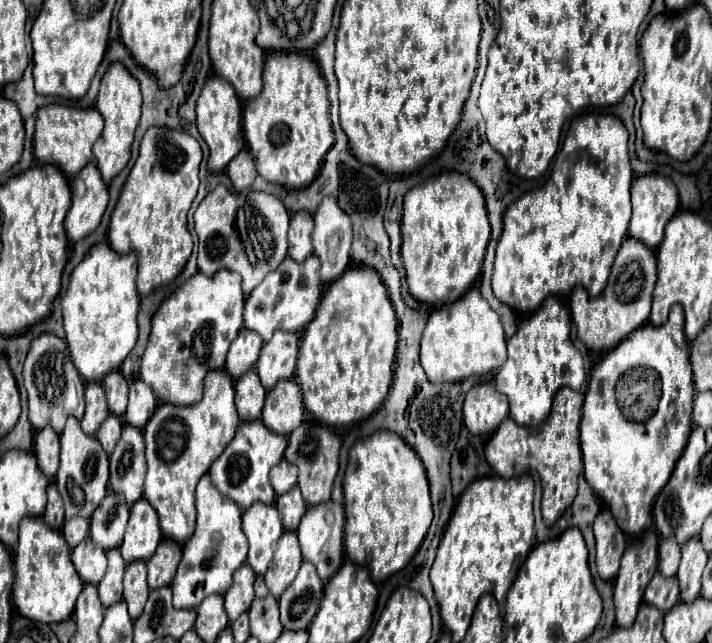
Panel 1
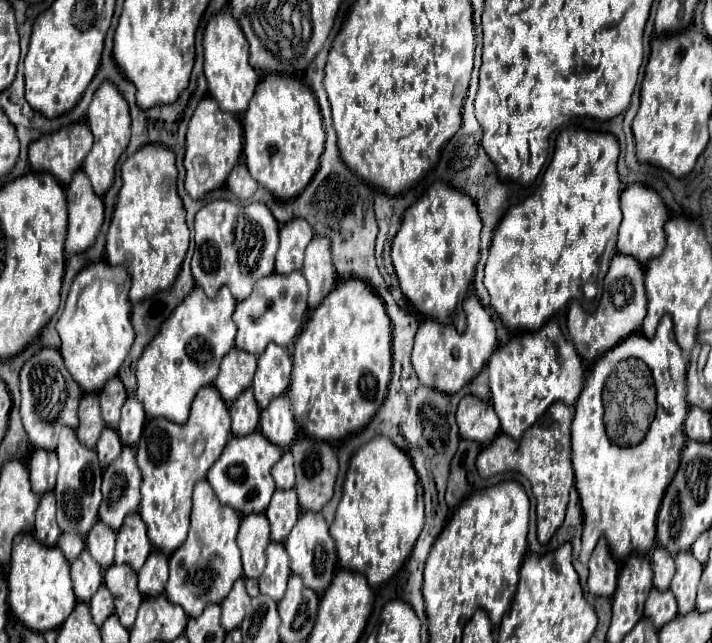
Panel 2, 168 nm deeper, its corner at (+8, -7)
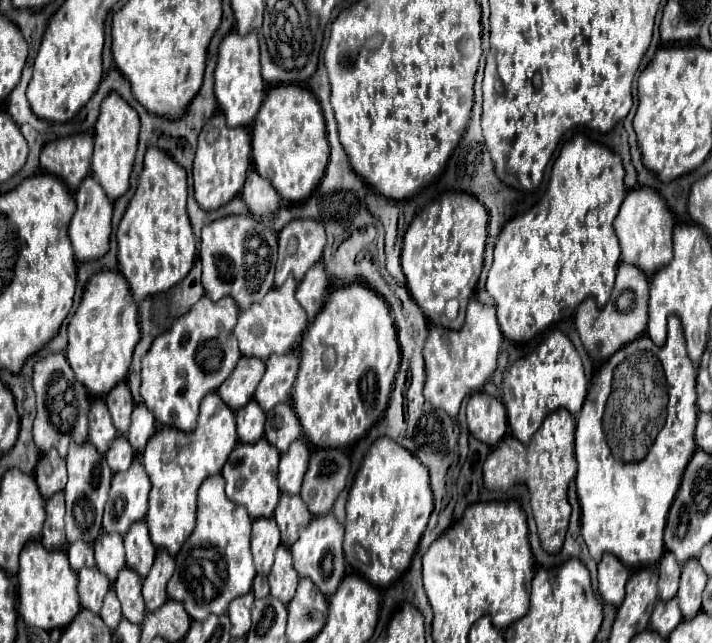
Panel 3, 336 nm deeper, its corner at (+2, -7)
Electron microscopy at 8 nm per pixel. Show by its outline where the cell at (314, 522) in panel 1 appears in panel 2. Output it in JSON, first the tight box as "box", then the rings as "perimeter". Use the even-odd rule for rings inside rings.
{"box":[284,511,336,595],"perimeter":[[[320,511],[318,513],[302,513],[298,517],[292,533],[284,541],[284,545],[286,545],[286,553],[290,557],[292,573],[300,575],[304,579],[306,587],[310,587],[318,595],[322,595],[336,571],[336,549],[334,549],[332,537],[328,533],[328,523],[322,517],[322,513]]]}

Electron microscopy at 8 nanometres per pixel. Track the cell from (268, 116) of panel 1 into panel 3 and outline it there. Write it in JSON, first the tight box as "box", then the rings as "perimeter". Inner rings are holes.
{"box":[252,85,328,203],"perimeter":[[[298,85],[270,87],[252,125],[252,157],[256,171],[272,183],[284,201],[296,203],[314,191],[328,163],[328,139],[324,115],[312,91]]]}

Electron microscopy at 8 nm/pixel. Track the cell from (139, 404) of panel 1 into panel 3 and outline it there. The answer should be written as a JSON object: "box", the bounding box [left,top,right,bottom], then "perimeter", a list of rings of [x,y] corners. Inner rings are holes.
{"box":[128,403,154,453],"perimeter":[[[138,403],[134,407],[134,415],[132,415],[132,425],[128,431],[128,441],[134,447],[136,453],[142,453],[148,439],[154,433],[154,415],[150,415],[150,411],[146,409],[144,403]]]}

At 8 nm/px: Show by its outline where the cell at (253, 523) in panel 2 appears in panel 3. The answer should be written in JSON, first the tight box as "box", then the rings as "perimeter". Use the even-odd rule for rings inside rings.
{"box":[252,519,280,575],"perimeter":[[[256,519],[252,525],[252,555],[256,571],[268,575],[274,563],[274,551],[280,545],[280,531],[274,519]]]}

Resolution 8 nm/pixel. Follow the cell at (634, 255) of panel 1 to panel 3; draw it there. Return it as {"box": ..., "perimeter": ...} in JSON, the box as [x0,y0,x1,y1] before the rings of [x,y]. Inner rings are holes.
{"box":[574,263,648,363],"perimeter":[[[620,263],[610,301],[602,309],[597,307],[593,298],[587,298],[579,305],[574,317],[574,325],[594,363],[608,361],[610,355],[614,355],[626,343],[632,343],[634,339],[646,333],[646,323],[648,323],[646,295],[648,295],[646,275],[642,275],[642,271],[638,271],[638,267],[634,265]]]}

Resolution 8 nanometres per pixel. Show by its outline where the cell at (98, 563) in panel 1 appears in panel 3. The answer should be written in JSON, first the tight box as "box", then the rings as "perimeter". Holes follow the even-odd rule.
{"box":[78,567,110,613],"perimeter":[[[84,567],[82,571],[78,571],[78,595],[80,595],[80,605],[84,609],[98,613],[108,589],[110,581],[96,567],[94,569]]]}

